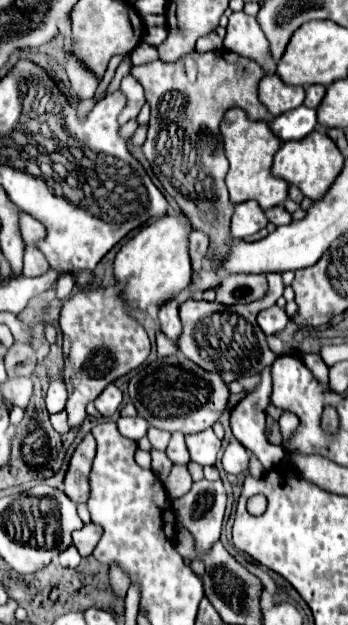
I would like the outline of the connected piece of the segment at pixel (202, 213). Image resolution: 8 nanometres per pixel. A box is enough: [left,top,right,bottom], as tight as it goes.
[132,51,270,270]

